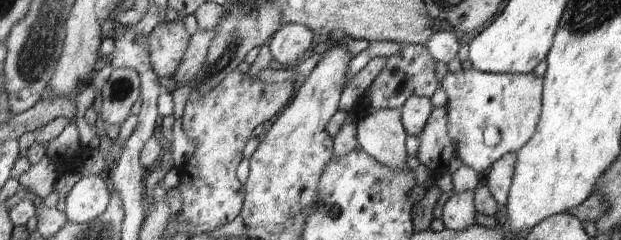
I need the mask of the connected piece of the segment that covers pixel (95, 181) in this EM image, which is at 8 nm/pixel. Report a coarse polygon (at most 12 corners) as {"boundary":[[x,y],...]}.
{"boundary":[[82,177],[68,193],[68,221],[84,224],[106,210],[111,187]]}

